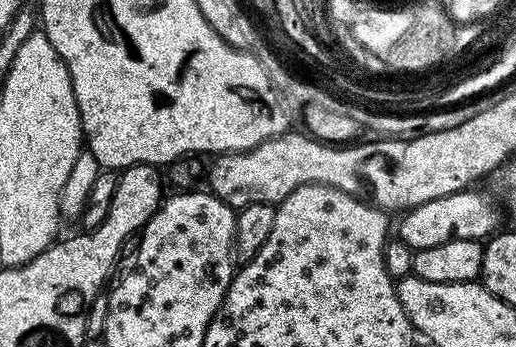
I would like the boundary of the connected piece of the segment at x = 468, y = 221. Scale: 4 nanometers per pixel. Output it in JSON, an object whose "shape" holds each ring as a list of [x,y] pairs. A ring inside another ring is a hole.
{"shape":[[[478,189],[457,191],[448,197],[424,201],[424,205],[410,208],[399,218],[402,220],[398,223],[397,238],[403,239],[415,252],[420,249],[432,249],[432,245],[444,245],[444,241],[453,239],[482,241],[495,234],[499,226],[497,225],[498,211],[500,215],[499,204],[497,202],[494,204],[488,196],[481,195],[480,192],[474,190]]]}

